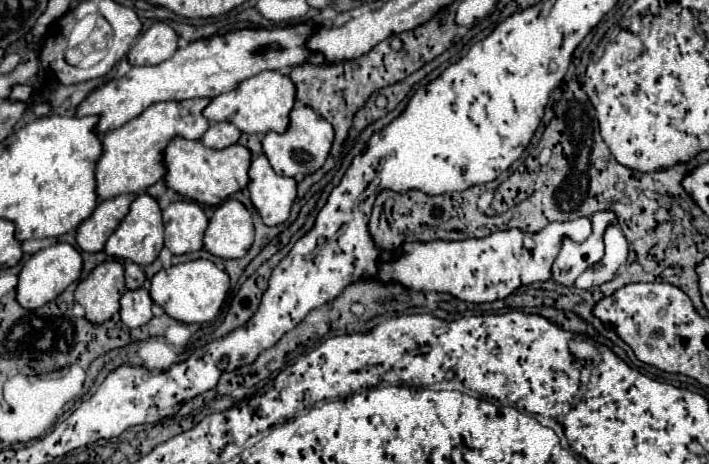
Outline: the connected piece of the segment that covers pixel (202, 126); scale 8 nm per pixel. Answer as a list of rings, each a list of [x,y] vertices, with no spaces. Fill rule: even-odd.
[[[192,98],[192,100],[168,100],[148,106],[140,116],[132,118],[124,126],[102,136],[104,154],[96,164],[98,180],[98,198],[108,200],[126,192],[144,194],[152,184],[166,176],[164,150],[172,138],[182,136],[188,140],[200,140],[208,130],[210,122],[202,116],[202,110],[208,106],[210,98]]]

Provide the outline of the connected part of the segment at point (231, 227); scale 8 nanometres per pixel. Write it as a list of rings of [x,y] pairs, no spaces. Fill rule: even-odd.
[[[226,200],[216,208],[204,236],[204,248],[218,258],[242,258],[254,242],[250,212],[238,200]]]

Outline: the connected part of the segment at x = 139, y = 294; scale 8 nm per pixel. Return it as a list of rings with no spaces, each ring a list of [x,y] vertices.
[[[128,290],[120,300],[120,320],[128,328],[140,328],[152,318],[152,298],[148,290]]]

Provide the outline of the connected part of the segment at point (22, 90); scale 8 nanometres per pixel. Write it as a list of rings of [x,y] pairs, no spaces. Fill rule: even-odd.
[[[22,84],[16,86],[10,94],[10,100],[22,100],[22,102],[30,102],[32,100],[32,86],[30,84]]]

